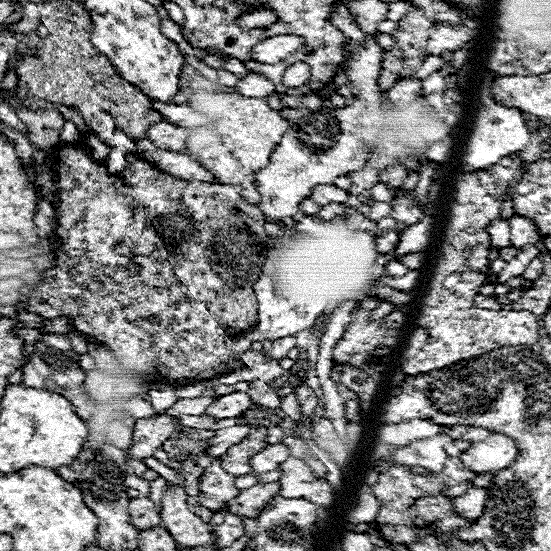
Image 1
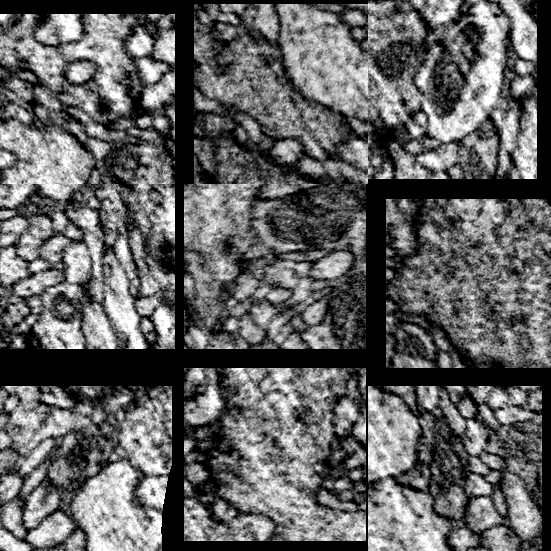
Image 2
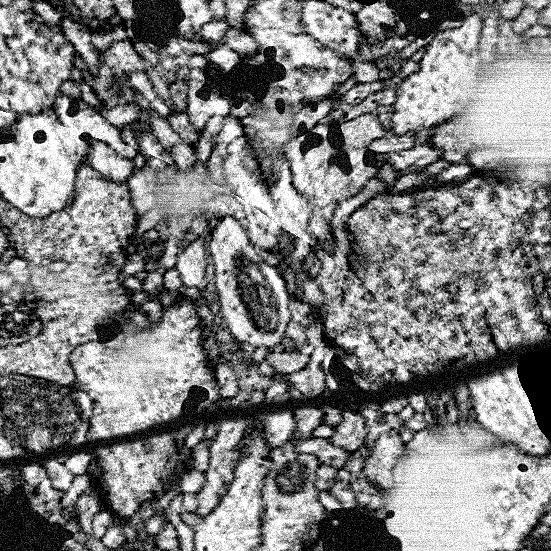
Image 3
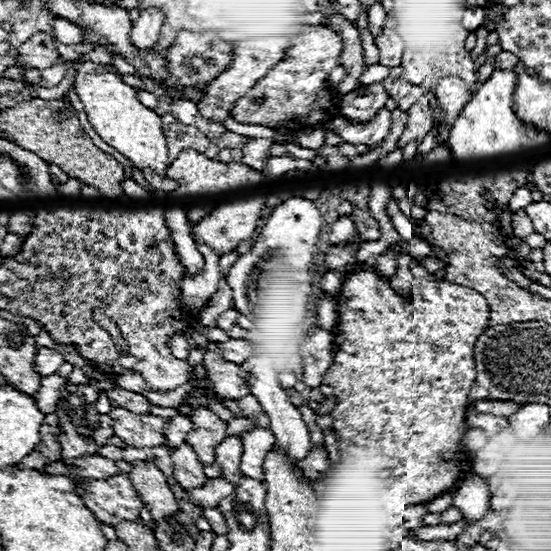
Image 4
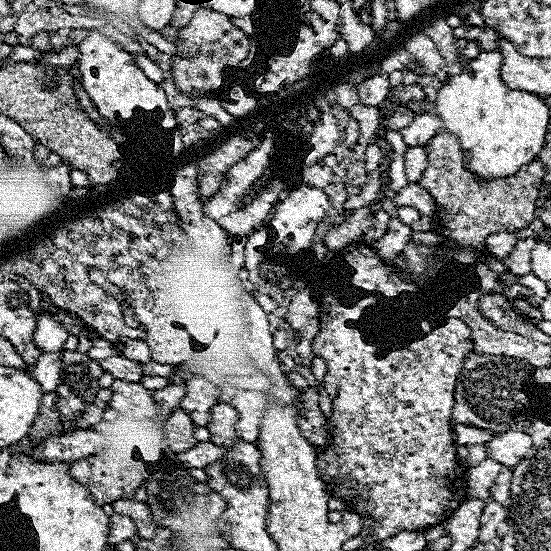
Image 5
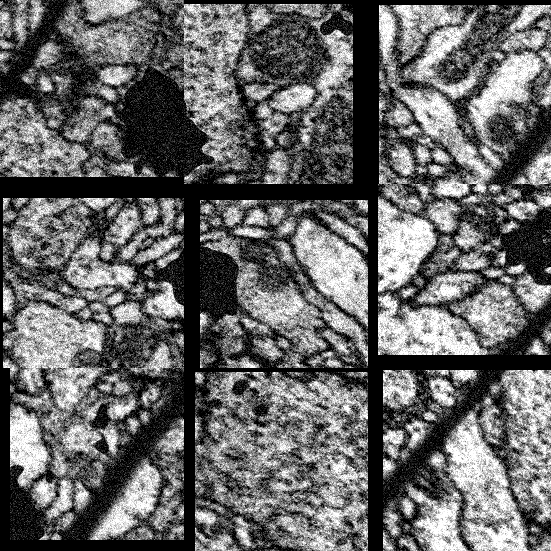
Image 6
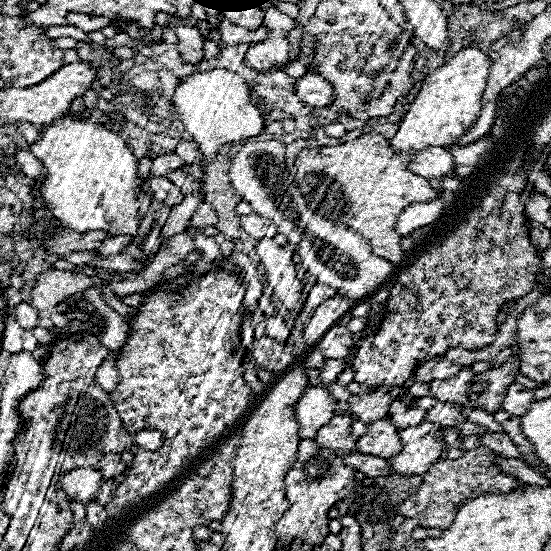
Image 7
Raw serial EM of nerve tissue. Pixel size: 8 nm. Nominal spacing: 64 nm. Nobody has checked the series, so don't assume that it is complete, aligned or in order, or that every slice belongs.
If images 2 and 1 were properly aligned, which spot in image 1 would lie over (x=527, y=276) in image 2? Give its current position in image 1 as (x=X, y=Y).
(x=167, y=278)

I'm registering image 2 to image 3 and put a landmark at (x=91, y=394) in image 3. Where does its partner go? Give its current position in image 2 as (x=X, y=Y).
(x=255, y=200)

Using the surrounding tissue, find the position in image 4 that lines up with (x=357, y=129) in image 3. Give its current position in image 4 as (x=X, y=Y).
(x=195, y=163)

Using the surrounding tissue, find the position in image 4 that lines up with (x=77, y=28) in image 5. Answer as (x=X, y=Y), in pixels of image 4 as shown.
(x=72, y=66)

